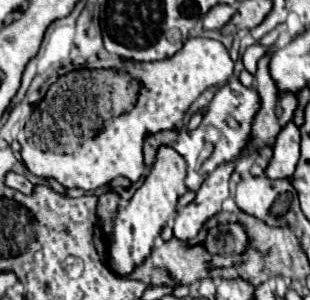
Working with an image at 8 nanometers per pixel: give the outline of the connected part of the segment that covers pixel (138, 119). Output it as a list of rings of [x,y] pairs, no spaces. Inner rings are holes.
[[[190,38],[172,58],[160,62],[124,62],[126,72],[136,76],[142,82],[142,90],[136,106],[118,118],[114,118],[96,138],[84,142],[74,154],[50,154],[42,152],[20,136],[22,144],[22,160],[26,168],[40,178],[54,178],[66,188],[82,188],[96,190],[116,176],[126,176],[132,182],[140,180],[144,174],[144,136],[158,134],[162,130],[176,130],[178,122],[188,112],[190,104],[202,94],[202,88],[222,86],[234,77],[234,61],[220,42],[208,38]],[[200,86],[200,92],[196,92]]]

